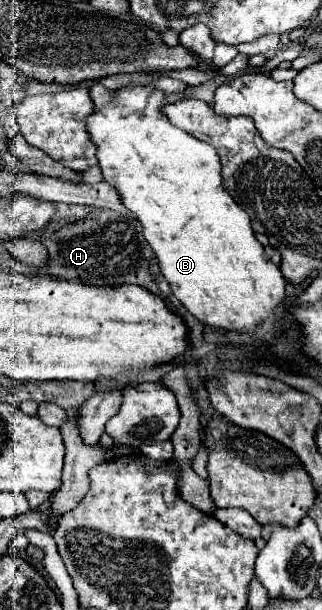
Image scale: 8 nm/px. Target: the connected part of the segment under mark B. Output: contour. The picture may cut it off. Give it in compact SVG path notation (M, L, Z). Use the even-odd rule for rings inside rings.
M161 78L149 86L125 86L107 108L95 110L89 116L89 134L97 144L97 160L103 170L103 178L117 186L123 204L135 212L147 242L155 250L173 296L189 314L213 330L247 334L255 340L273 340L281 336L283 322L277 320L277 308L285 300L287 278L255 240L251 220L245 210L241 210L223 188L221 162L213 146L193 138L181 128L175 128L161 114L165 94L179 92L183 88L185 82L175 78Z

